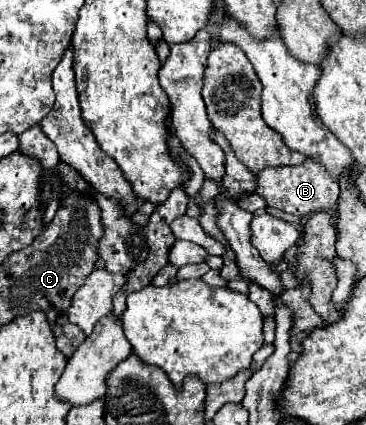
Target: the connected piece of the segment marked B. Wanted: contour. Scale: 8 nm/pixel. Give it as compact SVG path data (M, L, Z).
M306 158L304 164L298 166L280 166L280 168L264 168L256 172L256 194L266 200L266 206L284 210L288 214L314 214L328 212L338 202L338 182L332 174L326 172L324 164L318 158Z

